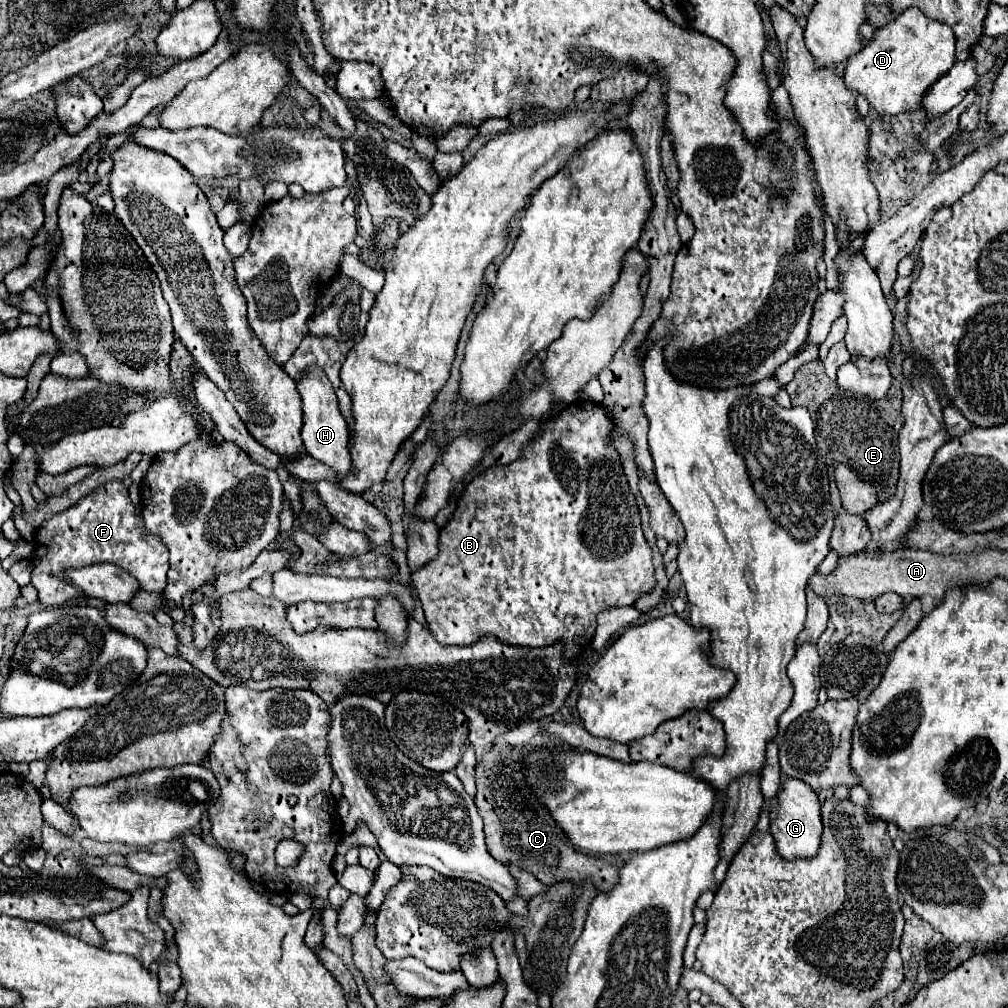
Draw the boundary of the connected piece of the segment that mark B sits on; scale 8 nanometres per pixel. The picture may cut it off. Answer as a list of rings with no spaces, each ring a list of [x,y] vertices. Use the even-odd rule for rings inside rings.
[[[592,401],[572,403],[566,409],[562,409],[558,415],[550,417],[540,427],[538,435],[524,447],[524,451],[520,453],[520,457],[516,461],[512,461],[508,465],[490,467],[472,479],[472,483],[460,495],[454,515],[440,529],[438,555],[434,559],[430,559],[424,567],[420,567],[416,573],[412,573],[412,583],[418,591],[420,601],[422,601],[422,609],[424,609],[428,627],[438,643],[442,643],[442,645],[472,645],[478,639],[482,639],[484,635],[494,635],[502,643],[524,645],[524,647],[546,647],[546,645],[564,641],[566,657],[574,657],[590,645],[594,629],[596,629],[596,615],[600,611],[618,607],[618,605],[634,605],[640,595],[646,595],[656,587],[652,549],[646,543],[646,537],[642,533],[636,497],[634,497],[632,489],[628,487],[626,475],[620,465],[620,455],[614,447],[614,437],[610,435],[610,431],[614,431],[614,425],[610,425],[610,415],[606,415],[606,409],[600,403],[592,403]]]

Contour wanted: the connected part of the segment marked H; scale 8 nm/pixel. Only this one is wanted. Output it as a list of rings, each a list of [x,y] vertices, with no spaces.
[[[310,367],[302,379],[296,381],[296,389],[302,397],[302,409],[304,409],[304,427],[302,427],[302,441],[306,447],[306,453],[314,459],[330,465],[338,479],[342,479],[350,471],[350,451],[348,451],[348,425],[340,413],[338,399],[334,395],[334,389],[330,387],[330,381],[326,379],[326,373],[318,367]]]

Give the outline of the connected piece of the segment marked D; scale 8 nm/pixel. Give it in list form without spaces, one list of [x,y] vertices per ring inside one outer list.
[[[906,9],[894,23],[876,29],[872,41],[848,59],[844,83],[864,95],[880,115],[896,115],[916,111],[930,83],[938,81],[954,63],[954,33],[950,27],[928,19],[918,9]]]

